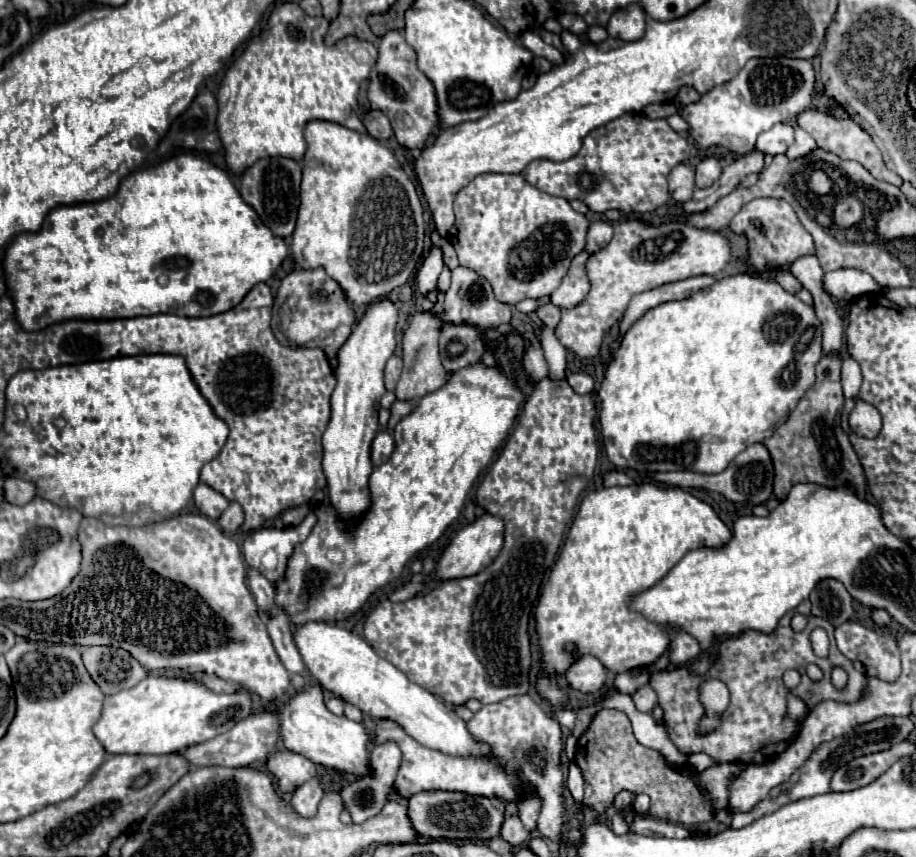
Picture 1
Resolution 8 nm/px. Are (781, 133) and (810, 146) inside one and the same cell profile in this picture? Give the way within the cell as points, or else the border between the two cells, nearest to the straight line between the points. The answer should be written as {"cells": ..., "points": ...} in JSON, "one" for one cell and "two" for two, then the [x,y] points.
{"cells":"two","points":[[785,154],[788,151],[788,148],[794,143],[796,126]]}

